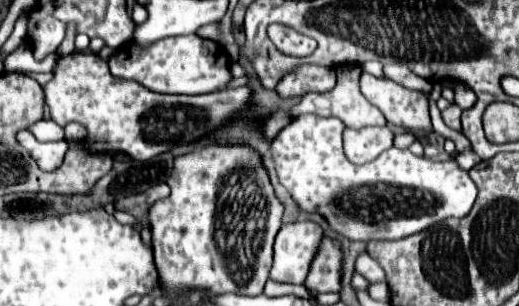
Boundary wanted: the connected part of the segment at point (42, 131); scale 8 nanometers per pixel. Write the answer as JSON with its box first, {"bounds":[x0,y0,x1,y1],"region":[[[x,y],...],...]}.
{"bounds":[27,120,65,142],"region":[[[39,120],[35,124],[31,124],[27,128],[33,136],[37,136],[39,140],[43,142],[49,142],[49,140],[63,140],[65,138],[65,132],[61,126],[55,126],[51,120]]]}

